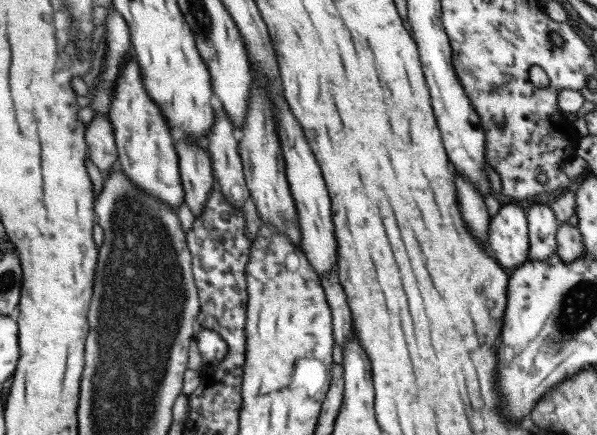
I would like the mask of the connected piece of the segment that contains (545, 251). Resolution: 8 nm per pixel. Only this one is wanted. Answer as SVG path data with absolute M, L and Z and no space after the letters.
M547 201L531 204L527 209L528 229L527 261L542 260L556 250L555 232L558 221Z

